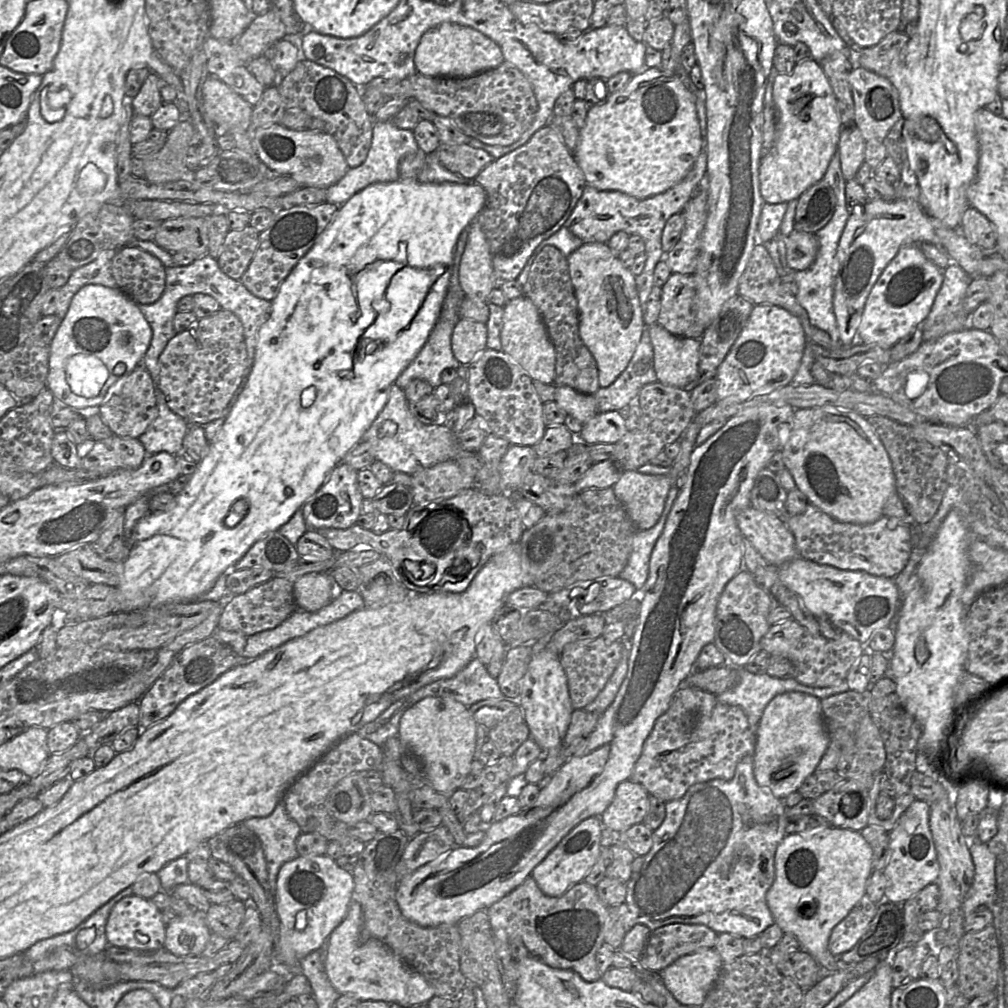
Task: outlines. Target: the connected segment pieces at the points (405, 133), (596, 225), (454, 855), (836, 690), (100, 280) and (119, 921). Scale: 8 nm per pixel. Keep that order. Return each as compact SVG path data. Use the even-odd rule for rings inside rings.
M375 121L372 141L365 160L357 167L348 168L345 175L333 185L325 188L326 202L337 206L345 203L354 194L373 183L389 183L400 179L399 163L401 159L419 150L412 130L397 128L391 121Z
M704 147L687 175L679 183L663 193L646 199L637 199L619 191L600 191L586 184L580 199L563 225L583 243L607 243L618 231L625 231L629 235L637 234L643 238L646 262L643 271L635 277L639 304L643 313L646 310L650 291L654 286L655 266L665 256L661 244L663 228L672 215L682 212L700 184L706 181L707 156L707 150Z
M762 404L748 408L728 419L725 425L710 436L704 443L694 447L687 468L686 481L672 505L664 529L651 554L649 575L642 590L640 590L641 593L643 593L643 600L641 603L638 625L630 640L630 655L627 674L614 701L603 714L600 715L594 731L589 735L587 740L576 751L572 758L542 784L539 796L532 806L522 809L519 813L500 822L491 822L490 825L488 825L484 840L478 847L467 848L465 846L455 846L452 850L442 853L435 860L423 865L399 881L396 891L396 901L402 914L407 919L420 926L435 927L444 923L458 924L462 919L471 916L478 911L487 910L494 903L498 902L521 885L525 879L531 875L532 870L545 859L561 839L574 827L590 817L600 817L612 803L618 785L631 778L633 768L642 754L644 742L650 735L655 721L668 710L674 693L685 684L686 679L695 670L695 661L697 660L701 649L705 645L713 643L715 635L715 613L719 597L726 584L743 568L744 542L746 540L737 526L737 515L742 510L750 507L750 494L755 478L759 471L766 467L773 452L780 449L779 426L790 421L793 417L794 411L795 409L790 405L775 406L772 404Z
M738 668L738 682L730 689L717 695L717 700L724 704L739 706L745 712L750 725L757 728L759 721L768 703L777 695L786 692L801 692L815 696L819 699L825 699L829 696L843 693L850 690L846 681L830 687L810 687L800 684L795 679L779 679L771 677L766 673L752 674L745 668Z
M119 248L102 251L99 256L74 271L67 283L59 289L59 301L56 315L63 319L73 296L85 285L98 284L110 288L118 288L111 272L111 263Z
M132 894L122 898L113 906L107 919L105 933L110 946L153 953L163 949L165 928L166 925L162 920L161 911L151 899L145 899ZM136 933L147 936L149 938L148 941L138 941Z

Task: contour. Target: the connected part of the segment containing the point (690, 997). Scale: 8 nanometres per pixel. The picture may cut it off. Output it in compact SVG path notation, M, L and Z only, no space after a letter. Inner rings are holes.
M702 949L685 955L659 972L674 998L686 1006L701 1006L724 963L716 951Z

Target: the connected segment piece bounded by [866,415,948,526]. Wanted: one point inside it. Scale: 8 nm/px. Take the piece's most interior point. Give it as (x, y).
(919, 467)

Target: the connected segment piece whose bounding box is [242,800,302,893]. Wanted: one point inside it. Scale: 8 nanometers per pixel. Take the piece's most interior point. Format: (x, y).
(277, 832)

